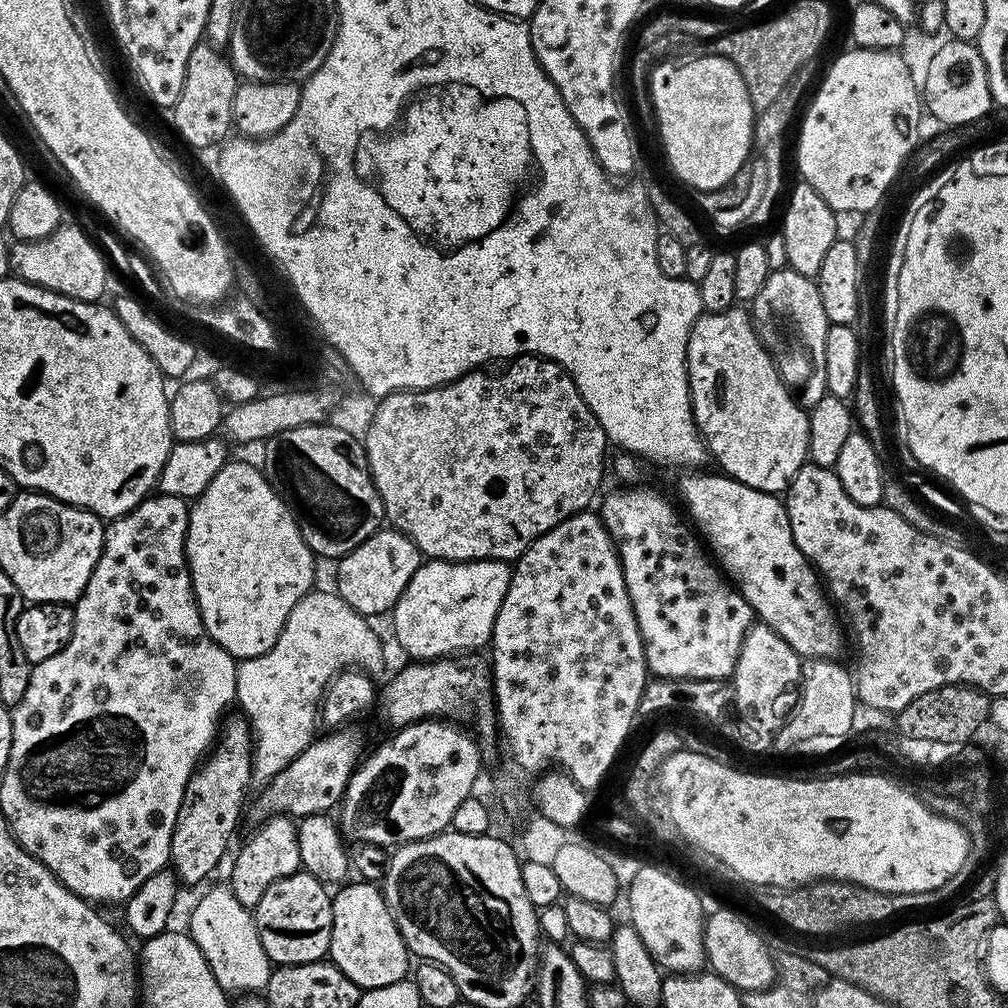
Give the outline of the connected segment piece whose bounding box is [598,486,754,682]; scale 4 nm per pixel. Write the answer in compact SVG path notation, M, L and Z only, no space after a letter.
M617 487L617 492L599 501L598 515L620 555L622 574L634 606L634 618L638 618L649 673L662 679L727 681L736 669L742 642L754 623L750 602L746 602L744 595L736 591L682 512L680 517L679 510L654 489L640 487Z

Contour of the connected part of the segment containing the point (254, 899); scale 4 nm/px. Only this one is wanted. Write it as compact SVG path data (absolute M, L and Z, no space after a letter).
M277 814L259 825L255 829L256 833L245 842L232 864L230 881L232 893L238 902L242 902L242 906L256 909L258 902L262 902L262 894L266 894L274 882L301 871L296 826L297 821L293 817Z

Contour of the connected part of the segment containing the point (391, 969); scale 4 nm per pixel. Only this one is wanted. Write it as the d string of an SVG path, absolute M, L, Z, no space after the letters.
M372 882L352 883L345 883L337 891L341 892L332 896L332 929L330 930L328 956L331 963L336 964L338 970L342 970L342 974L346 974L346 978L350 978L350 982L354 982L361 990L390 986L409 975L410 953L408 947L398 930L394 914L388 909L388 903L384 901L383 891Z

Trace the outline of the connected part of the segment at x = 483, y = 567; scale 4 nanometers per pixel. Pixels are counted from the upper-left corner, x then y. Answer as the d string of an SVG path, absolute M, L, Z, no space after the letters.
M434 560L421 563L392 607L390 619L402 651L413 661L468 654L492 639L498 606L506 598L512 570L507 560Z

